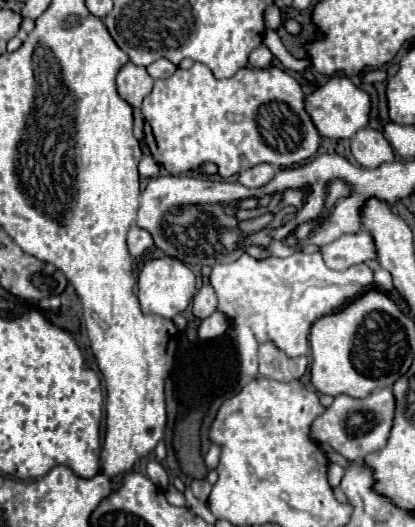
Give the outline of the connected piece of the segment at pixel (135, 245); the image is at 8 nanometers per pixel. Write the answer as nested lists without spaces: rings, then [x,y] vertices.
[[[136,225],[130,227],[128,231],[128,251],[132,257],[138,257],[140,253],[144,253],[148,247],[152,247],[152,237],[146,229],[140,229]]]

